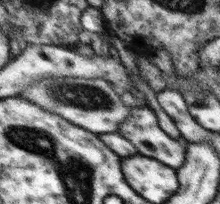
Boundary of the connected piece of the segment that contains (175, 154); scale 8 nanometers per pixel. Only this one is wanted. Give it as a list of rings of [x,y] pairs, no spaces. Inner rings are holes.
[[[133,107],[130,115],[119,123],[117,132],[138,149],[138,154],[157,159],[172,169],[177,170],[185,160],[185,148],[158,126],[150,107]]]

